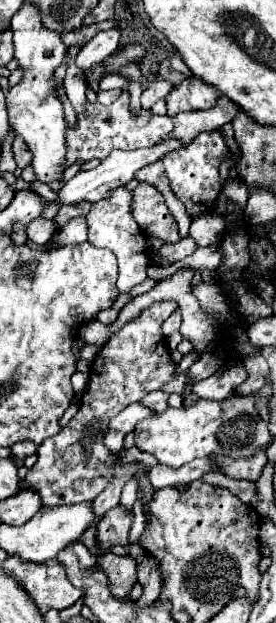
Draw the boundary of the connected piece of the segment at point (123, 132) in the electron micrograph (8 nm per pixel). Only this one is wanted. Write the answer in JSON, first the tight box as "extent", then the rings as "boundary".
{"extent":[67,92,173,164],"boundary":[[[123,92],[119,100],[115,100],[109,106],[103,104],[87,104],[87,114],[77,116],[79,126],[69,128],[69,160],[67,164],[73,164],[77,160],[89,162],[91,158],[103,160],[109,156],[113,148],[121,150],[135,150],[135,148],[149,148],[157,144],[165,134],[171,132],[173,120],[169,116],[155,116],[149,110],[141,110],[139,116],[133,116],[129,112],[129,94]]]}

